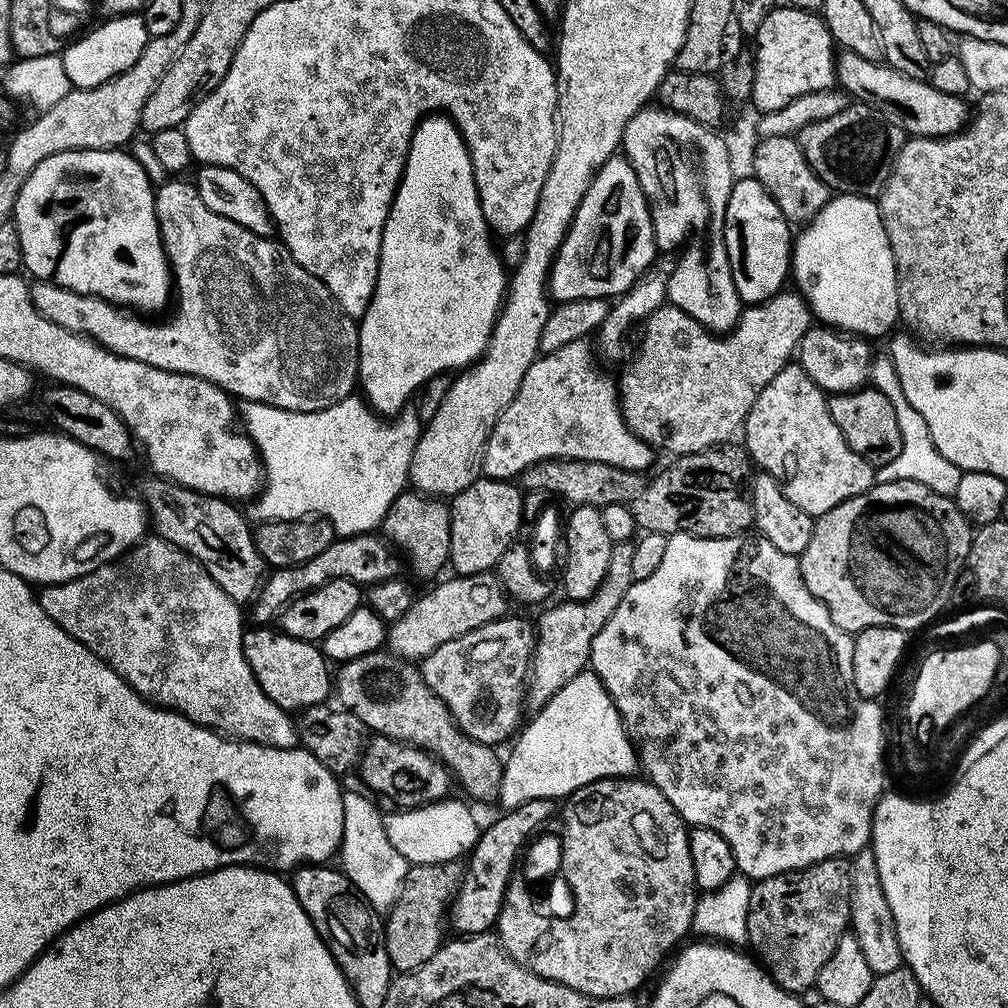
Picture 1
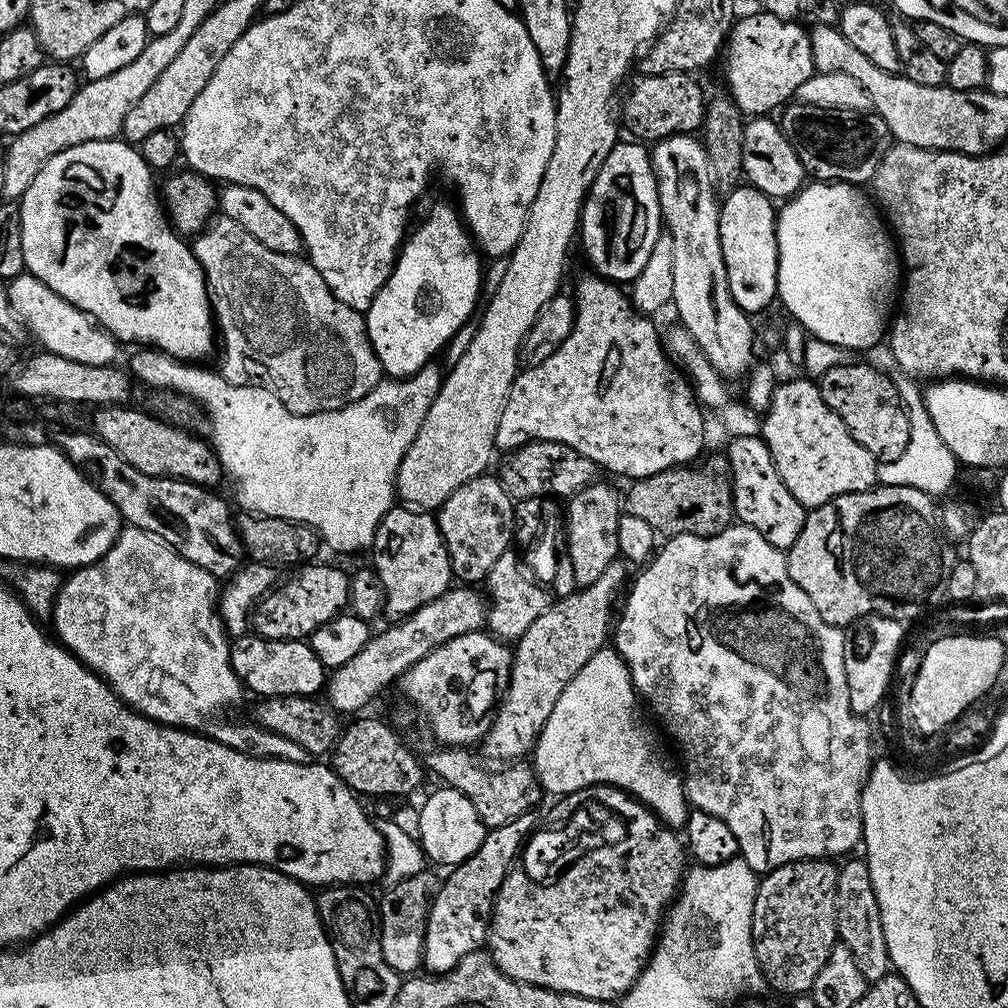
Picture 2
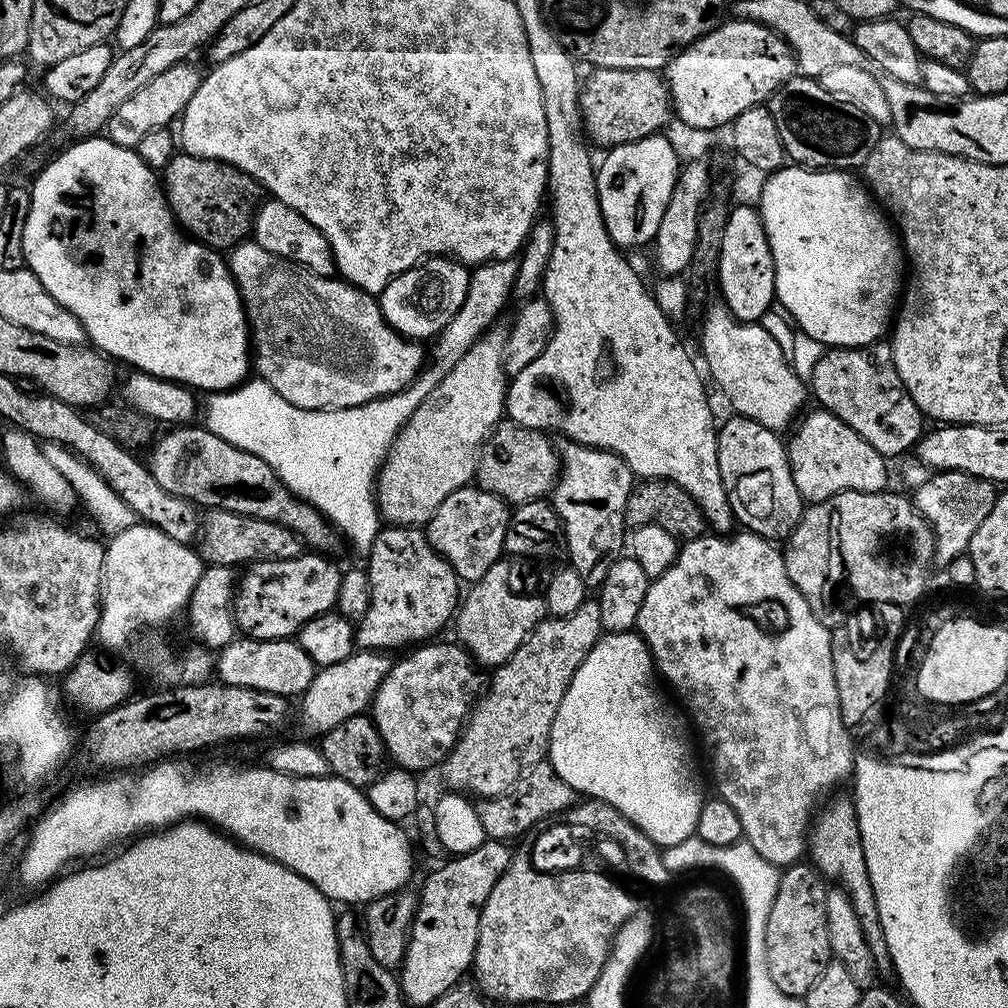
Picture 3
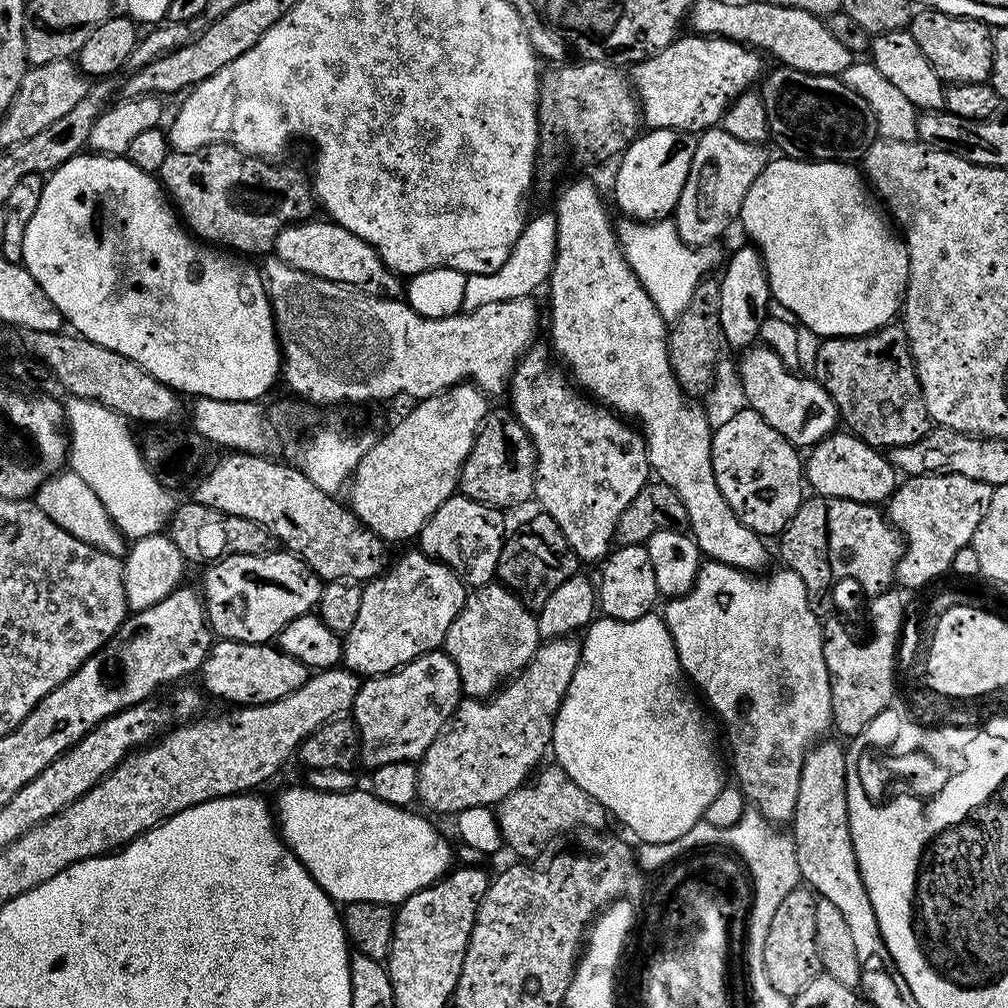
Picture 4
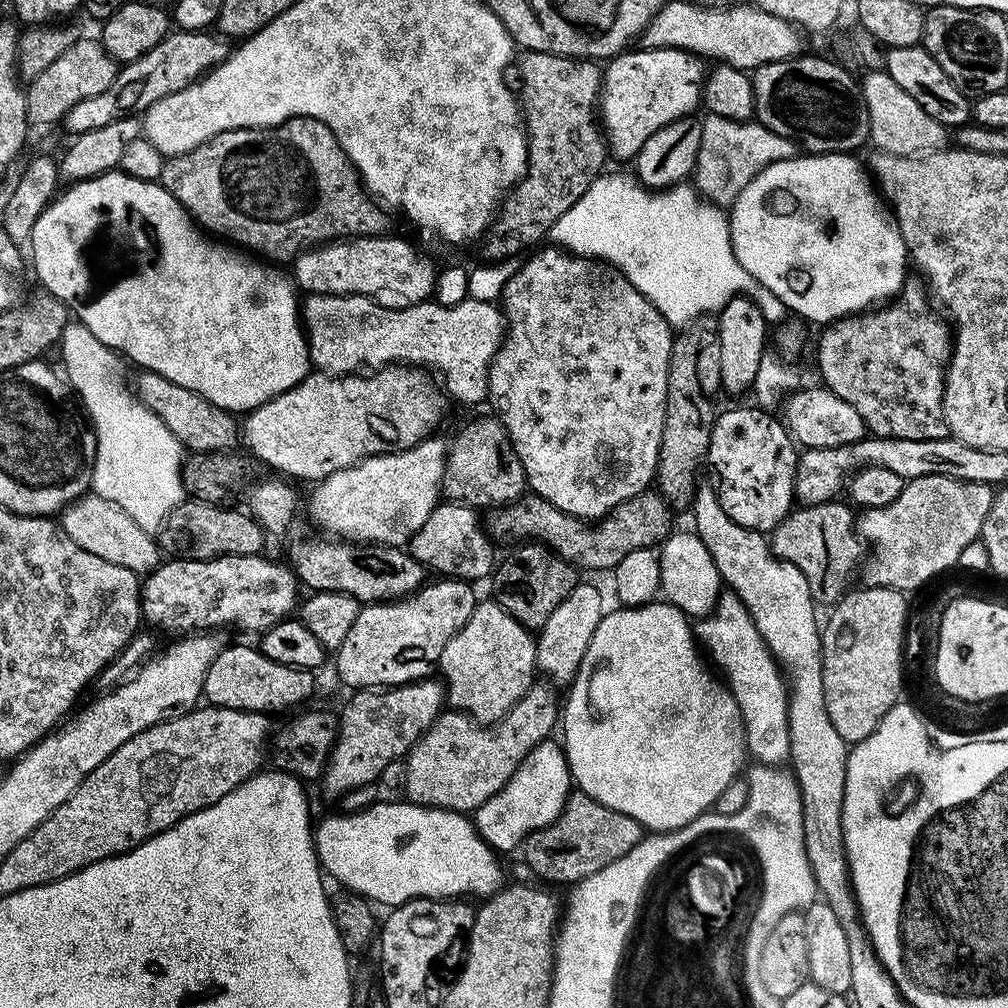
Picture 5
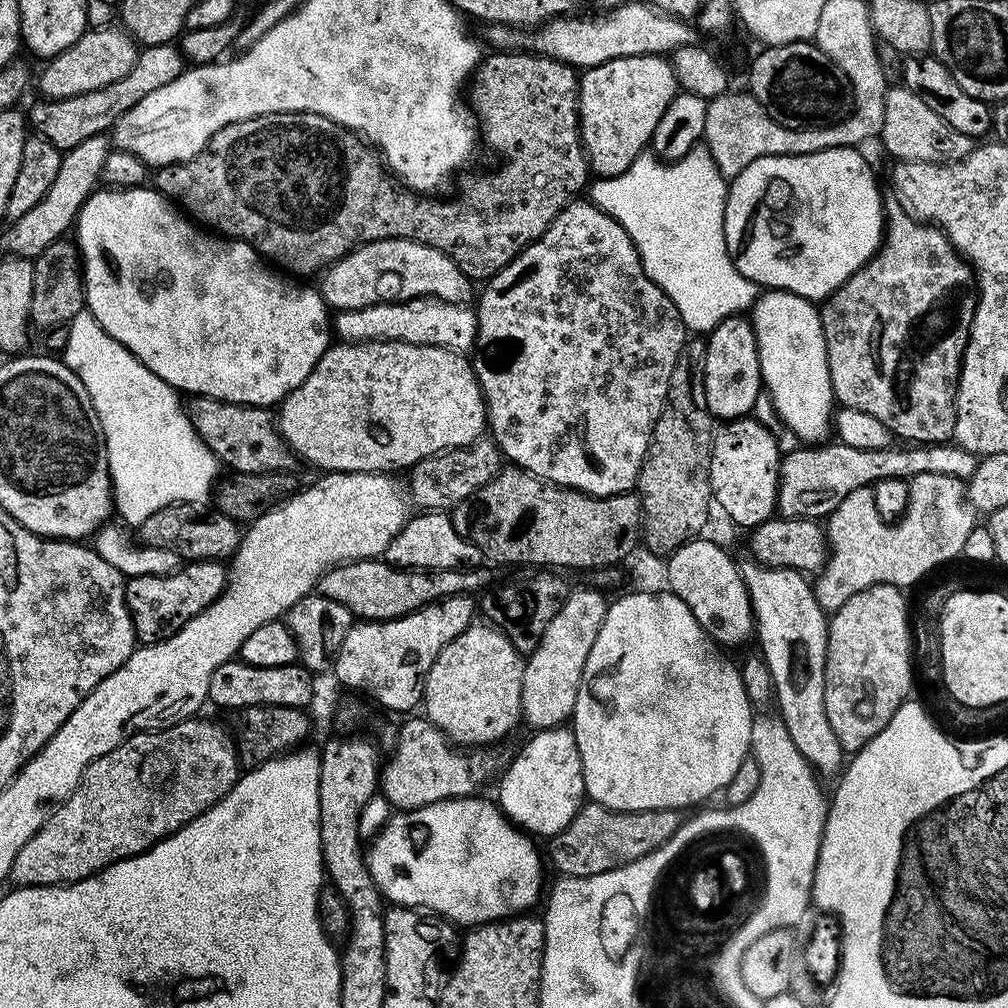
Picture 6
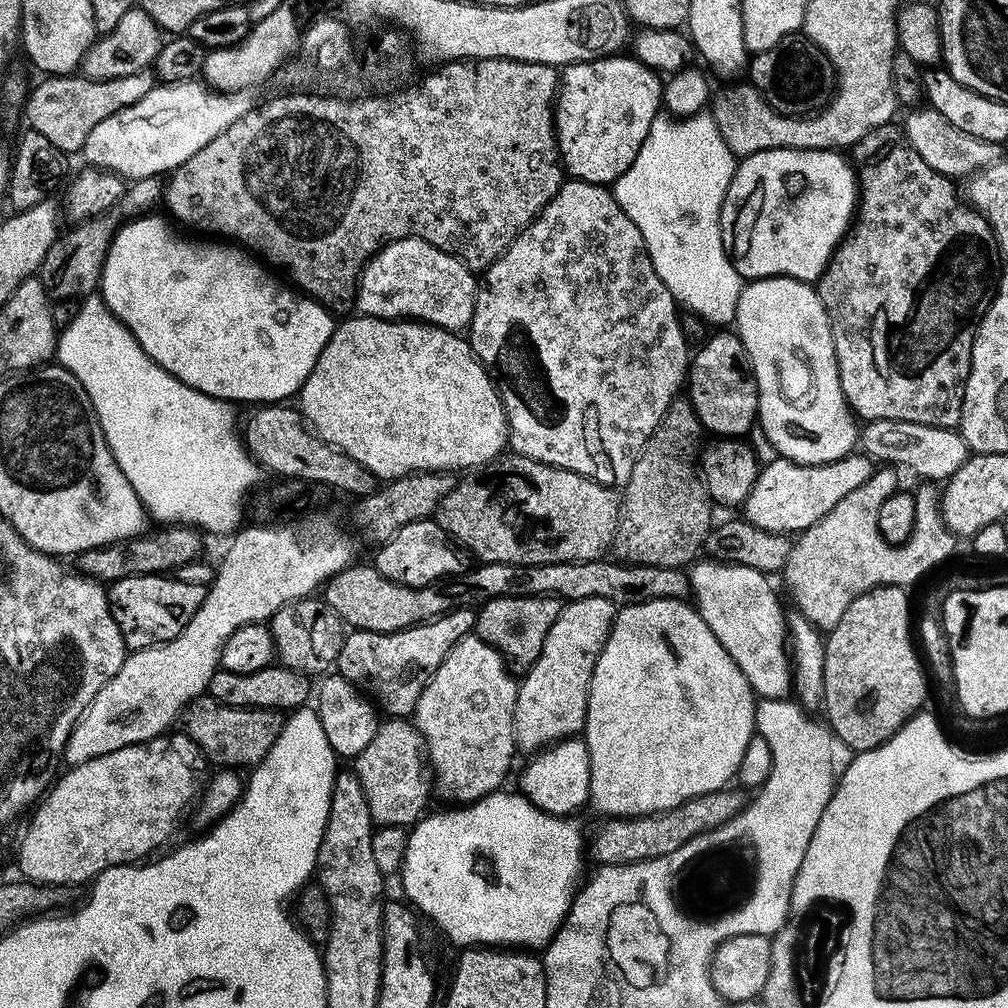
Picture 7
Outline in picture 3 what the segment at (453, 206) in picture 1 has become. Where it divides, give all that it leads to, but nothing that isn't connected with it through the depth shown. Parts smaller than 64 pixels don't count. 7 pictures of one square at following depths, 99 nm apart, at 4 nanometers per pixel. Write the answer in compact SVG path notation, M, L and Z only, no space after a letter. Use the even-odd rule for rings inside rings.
M429 258L394 278L379 293L384 320L398 333L413 342L431 341L439 336L450 318L462 306L468 289L470 272L465 265L451 258Z

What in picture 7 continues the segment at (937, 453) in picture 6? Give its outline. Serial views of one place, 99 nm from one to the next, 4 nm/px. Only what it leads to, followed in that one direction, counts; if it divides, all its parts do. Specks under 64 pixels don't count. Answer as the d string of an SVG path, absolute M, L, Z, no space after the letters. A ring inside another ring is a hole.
M853 454L825 464L799 464L793 460L776 459L761 467L758 478L742 505L743 519L767 532L799 534L814 522L826 518L846 494L858 490L870 478L874 464L867 455Z

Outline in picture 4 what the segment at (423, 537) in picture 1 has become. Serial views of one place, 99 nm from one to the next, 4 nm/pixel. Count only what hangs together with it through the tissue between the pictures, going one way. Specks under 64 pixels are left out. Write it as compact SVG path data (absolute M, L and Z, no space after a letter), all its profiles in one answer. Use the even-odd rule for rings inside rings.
M413 550L397 560L395 557L383 576L367 581L362 587L362 607L358 609L358 619L343 637L343 667L349 668L361 678L384 676L414 662L414 658L422 654L437 651L443 645L454 618L458 618L468 593L465 581L453 568L431 560L424 552Z

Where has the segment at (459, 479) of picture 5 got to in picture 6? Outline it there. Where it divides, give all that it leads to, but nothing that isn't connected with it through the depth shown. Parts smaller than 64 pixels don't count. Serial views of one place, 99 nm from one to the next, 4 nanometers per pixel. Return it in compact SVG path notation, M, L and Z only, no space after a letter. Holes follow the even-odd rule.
M481 438L477 442L472 443L465 448L452 448L448 451L440 452L436 456L430 456L425 460L419 461L413 465L407 473L408 480L406 479L406 492L410 497L413 505L417 504L417 509L427 510L430 512L448 512L449 510L458 507L472 499L476 492L486 486L496 473L502 467L502 453L496 447L495 440L491 438Z

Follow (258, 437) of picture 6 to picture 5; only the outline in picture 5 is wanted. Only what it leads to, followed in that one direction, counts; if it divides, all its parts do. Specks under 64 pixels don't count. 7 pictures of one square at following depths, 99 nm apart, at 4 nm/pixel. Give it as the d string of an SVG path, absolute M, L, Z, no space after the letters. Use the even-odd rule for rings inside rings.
M141 371L139 375L136 384L134 380L136 396L166 422L166 430L170 430L189 453L227 452L237 447L238 420L233 413L214 406L214 402L202 398L202 394L194 394L194 390L186 390L186 386L178 386L178 382L170 382L170 378L162 378L162 374Z

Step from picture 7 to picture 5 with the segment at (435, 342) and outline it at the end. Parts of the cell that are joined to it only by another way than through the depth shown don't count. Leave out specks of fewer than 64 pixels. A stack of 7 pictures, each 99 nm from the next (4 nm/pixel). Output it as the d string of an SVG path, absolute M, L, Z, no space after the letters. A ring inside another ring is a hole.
M388 365L367 374L350 376L329 376L327 372L313 371L304 377L302 383L278 394L243 417L242 444L269 469L277 468L280 471L277 473L285 477L297 476L300 480L311 482L322 481L366 457L413 448L418 441L433 433L433 427L439 422L447 402L445 395L434 388L427 376L423 369L407 365Z

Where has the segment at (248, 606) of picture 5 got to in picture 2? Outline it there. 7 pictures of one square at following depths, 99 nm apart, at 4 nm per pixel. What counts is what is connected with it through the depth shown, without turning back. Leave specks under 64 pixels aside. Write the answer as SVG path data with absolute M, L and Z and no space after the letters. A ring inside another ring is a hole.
M309 562L297 567L289 580L281 579L276 587L261 596L250 617L250 628L257 636L271 640L304 640L318 626L330 622L348 608L347 571L332 564Z

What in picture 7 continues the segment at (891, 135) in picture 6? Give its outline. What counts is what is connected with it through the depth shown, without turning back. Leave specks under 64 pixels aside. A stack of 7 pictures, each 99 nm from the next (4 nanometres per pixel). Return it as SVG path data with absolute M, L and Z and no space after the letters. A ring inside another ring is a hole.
M916 106L909 112L912 113L902 123L904 137L908 139L910 147L922 154L922 162L926 162L926 166L930 166L935 172L941 172L949 178L971 178L980 169L1001 159L1001 145L974 138L974 134L966 134L963 130L958 130L958 126L950 126L950 122L946 122L946 118L942 118L942 114L938 114L933 108Z

